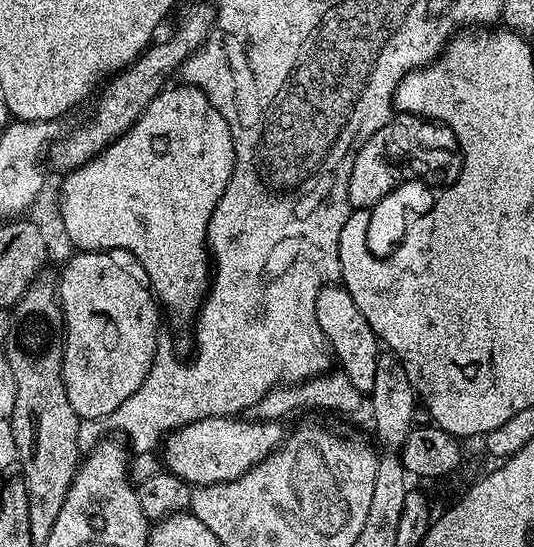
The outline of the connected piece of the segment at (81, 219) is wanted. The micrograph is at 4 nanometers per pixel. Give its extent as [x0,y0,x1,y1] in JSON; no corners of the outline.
[60,85,235,323]

